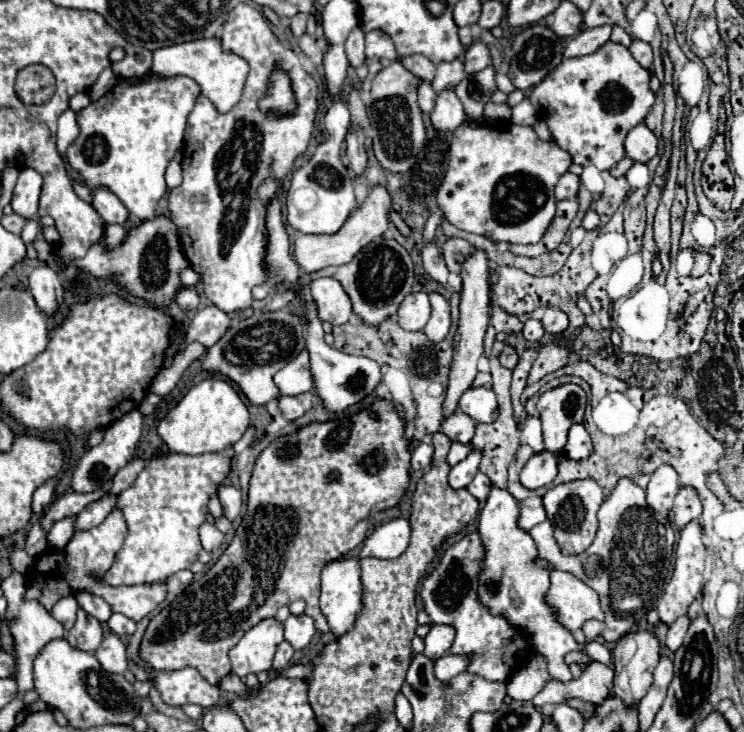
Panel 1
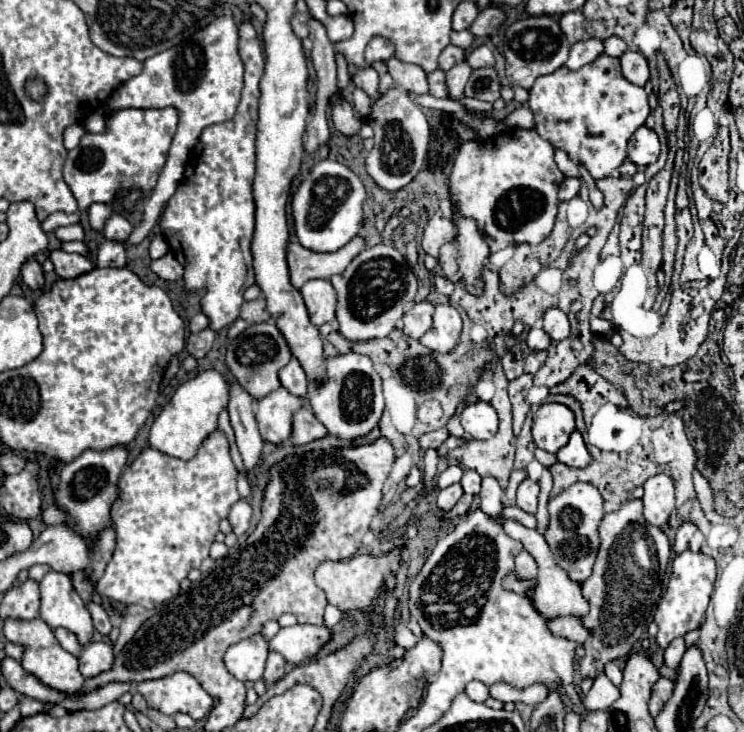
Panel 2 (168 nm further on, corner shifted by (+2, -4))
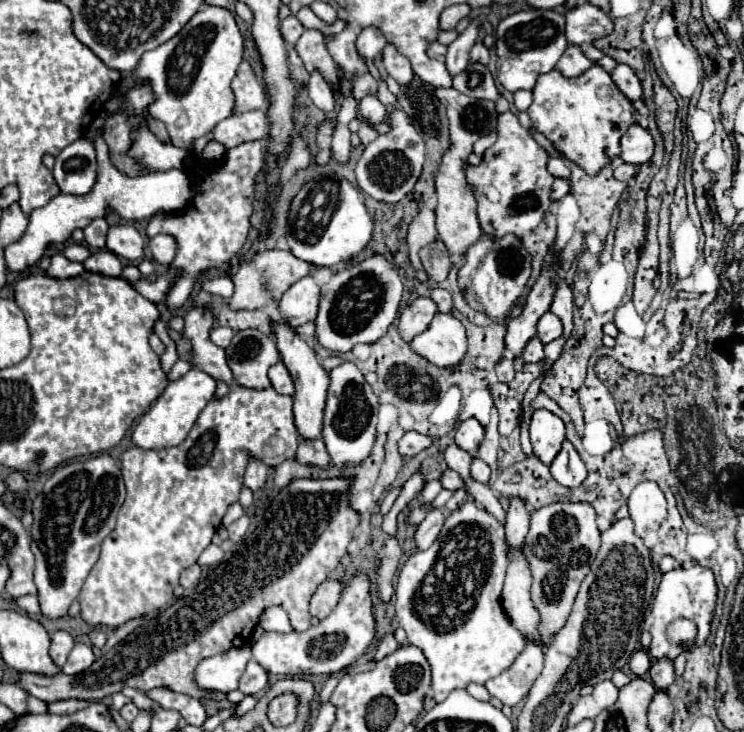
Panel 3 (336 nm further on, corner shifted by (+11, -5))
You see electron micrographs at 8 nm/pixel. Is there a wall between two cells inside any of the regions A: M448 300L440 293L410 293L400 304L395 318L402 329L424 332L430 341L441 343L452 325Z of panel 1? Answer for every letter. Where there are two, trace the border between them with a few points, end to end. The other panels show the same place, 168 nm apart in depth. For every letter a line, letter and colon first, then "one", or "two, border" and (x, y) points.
A: two, border (429, 294), (430, 315), (423, 326), (423, 331)

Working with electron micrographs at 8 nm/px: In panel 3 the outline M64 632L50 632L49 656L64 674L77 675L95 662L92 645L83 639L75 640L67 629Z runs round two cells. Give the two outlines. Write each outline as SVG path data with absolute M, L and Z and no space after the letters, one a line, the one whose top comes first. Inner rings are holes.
M67 629L63 631L54 632L51 630L50 632L49 656L60 670L67 663L68 656L76 643L76 640L69 634Z
M83 639L76 640L76 643L68 656L67 663L65 663L61 669L64 674L80 674L95 662L96 657L95 654L93 654L92 645L87 641L83 644L83 642L80 642L81 640Z

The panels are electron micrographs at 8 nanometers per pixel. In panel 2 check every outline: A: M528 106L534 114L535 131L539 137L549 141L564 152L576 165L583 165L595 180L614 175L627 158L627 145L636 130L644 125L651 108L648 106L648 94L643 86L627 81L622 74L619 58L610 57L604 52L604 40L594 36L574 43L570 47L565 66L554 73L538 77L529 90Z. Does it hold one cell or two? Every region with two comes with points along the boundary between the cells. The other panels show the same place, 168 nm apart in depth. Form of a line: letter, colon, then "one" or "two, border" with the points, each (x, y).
A: two, border (603, 52), (580, 68), (572, 70), (564, 66)

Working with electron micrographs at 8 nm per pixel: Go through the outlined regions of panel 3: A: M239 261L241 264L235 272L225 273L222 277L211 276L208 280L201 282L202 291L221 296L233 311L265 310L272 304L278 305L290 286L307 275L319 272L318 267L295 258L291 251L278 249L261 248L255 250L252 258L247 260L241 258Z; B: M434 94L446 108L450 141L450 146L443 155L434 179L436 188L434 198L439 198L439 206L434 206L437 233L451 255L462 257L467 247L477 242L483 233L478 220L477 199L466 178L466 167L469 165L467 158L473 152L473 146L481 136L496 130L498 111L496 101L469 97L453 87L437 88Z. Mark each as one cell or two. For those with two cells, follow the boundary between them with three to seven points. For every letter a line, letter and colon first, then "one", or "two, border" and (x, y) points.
A: two, border (229, 273), (233, 290), (227, 301)
B: one

